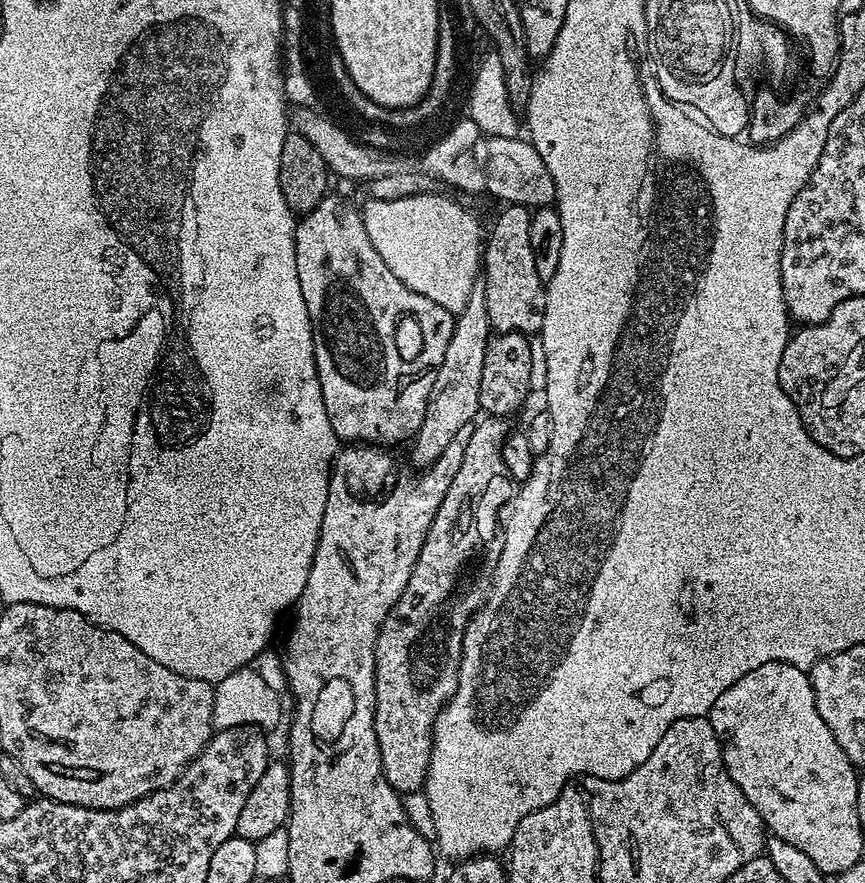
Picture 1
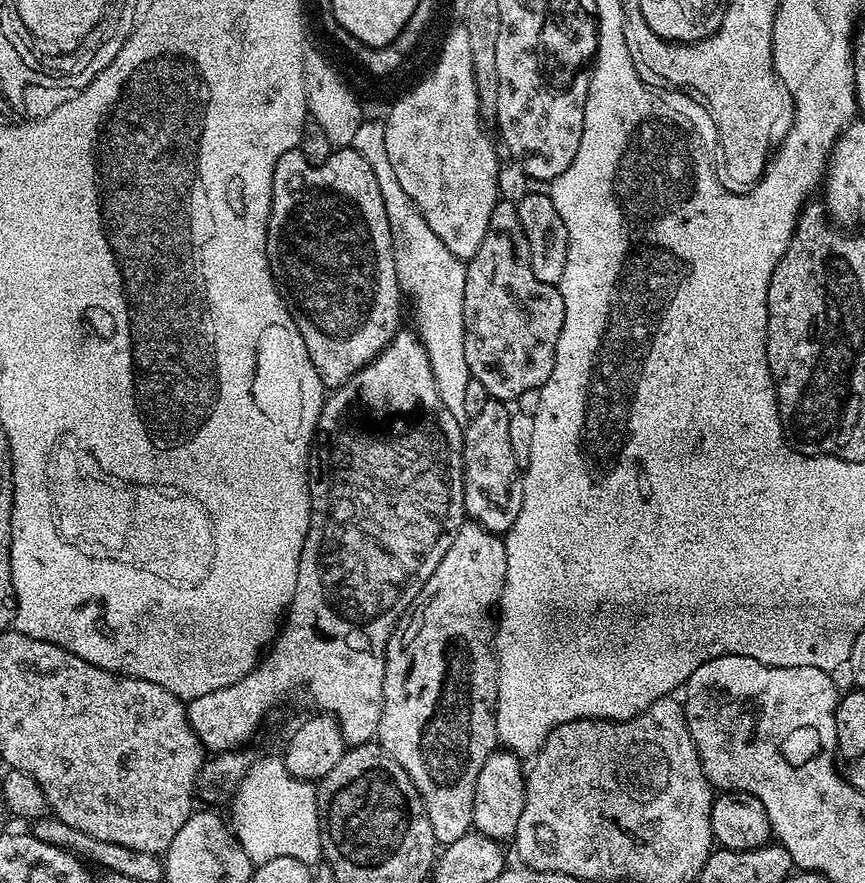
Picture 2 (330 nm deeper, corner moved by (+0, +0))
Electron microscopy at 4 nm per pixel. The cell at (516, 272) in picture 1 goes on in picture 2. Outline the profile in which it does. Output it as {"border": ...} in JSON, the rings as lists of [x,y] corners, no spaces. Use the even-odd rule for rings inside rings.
{"border":[[[497,199],[494,214],[490,214],[490,226],[486,230],[486,238],[482,238],[482,246],[478,246],[472,259],[467,261],[466,298],[462,298],[462,310],[464,311],[464,337],[466,338],[466,366],[470,366],[472,378],[482,382],[482,386],[486,386],[491,399],[513,402],[512,400],[526,395],[527,392],[535,393],[544,385],[546,378],[550,378],[550,370],[554,370],[554,354],[558,346],[558,334],[562,332],[564,307],[562,306],[562,294],[557,285],[538,282],[538,278],[534,278],[534,270],[530,270],[530,246],[526,246],[526,234],[522,234],[522,222],[518,222],[516,200],[504,199]]]}

